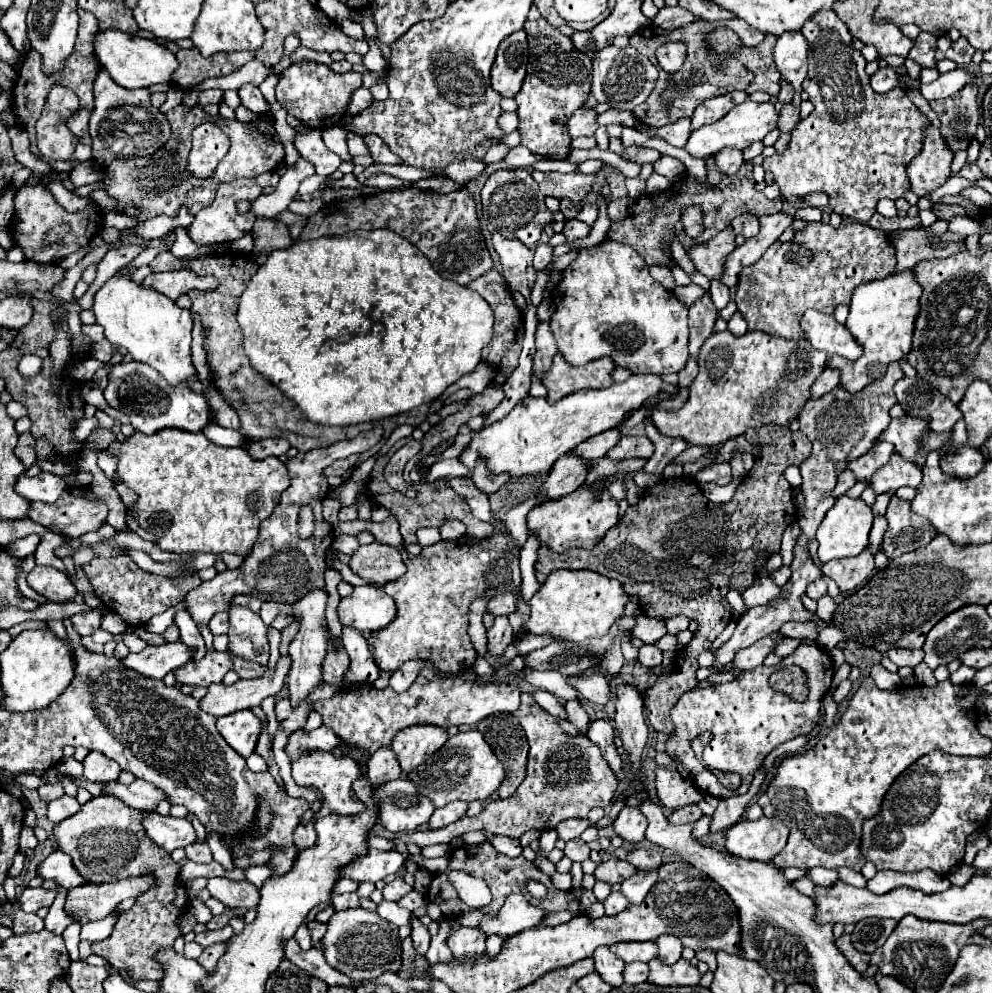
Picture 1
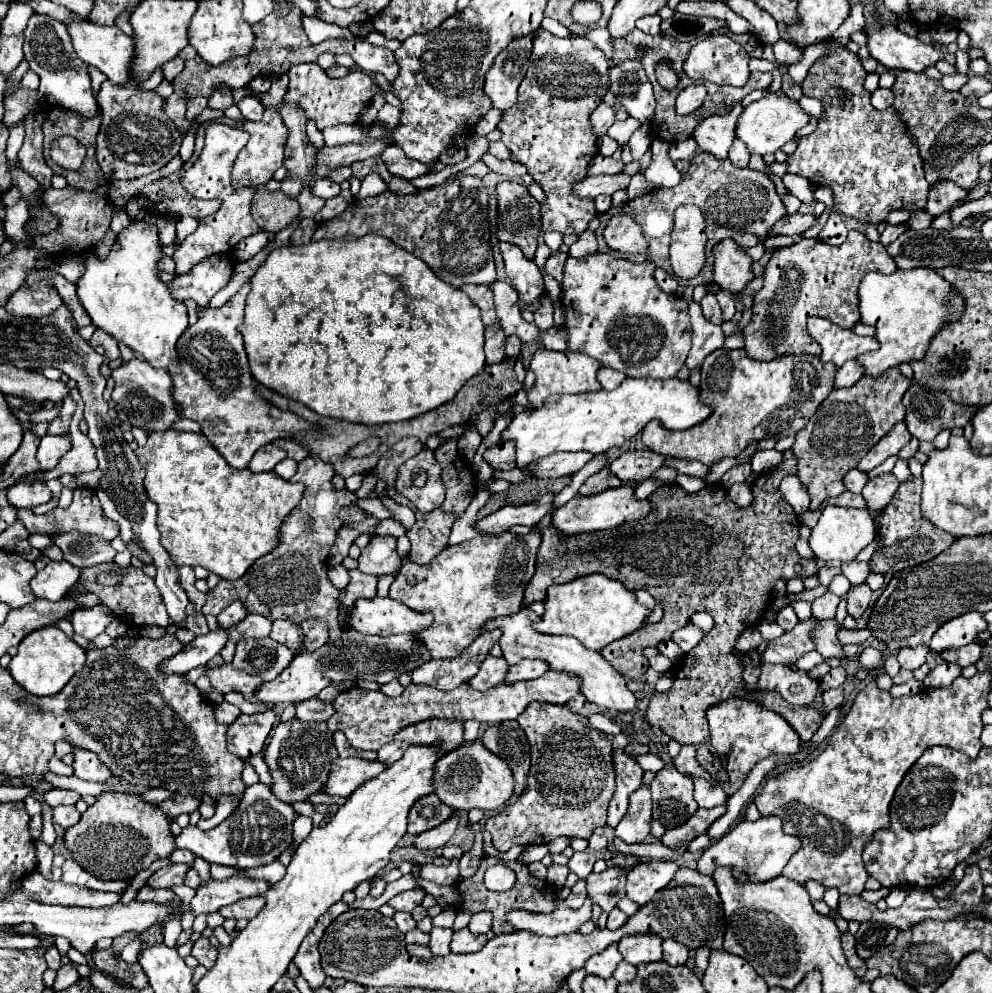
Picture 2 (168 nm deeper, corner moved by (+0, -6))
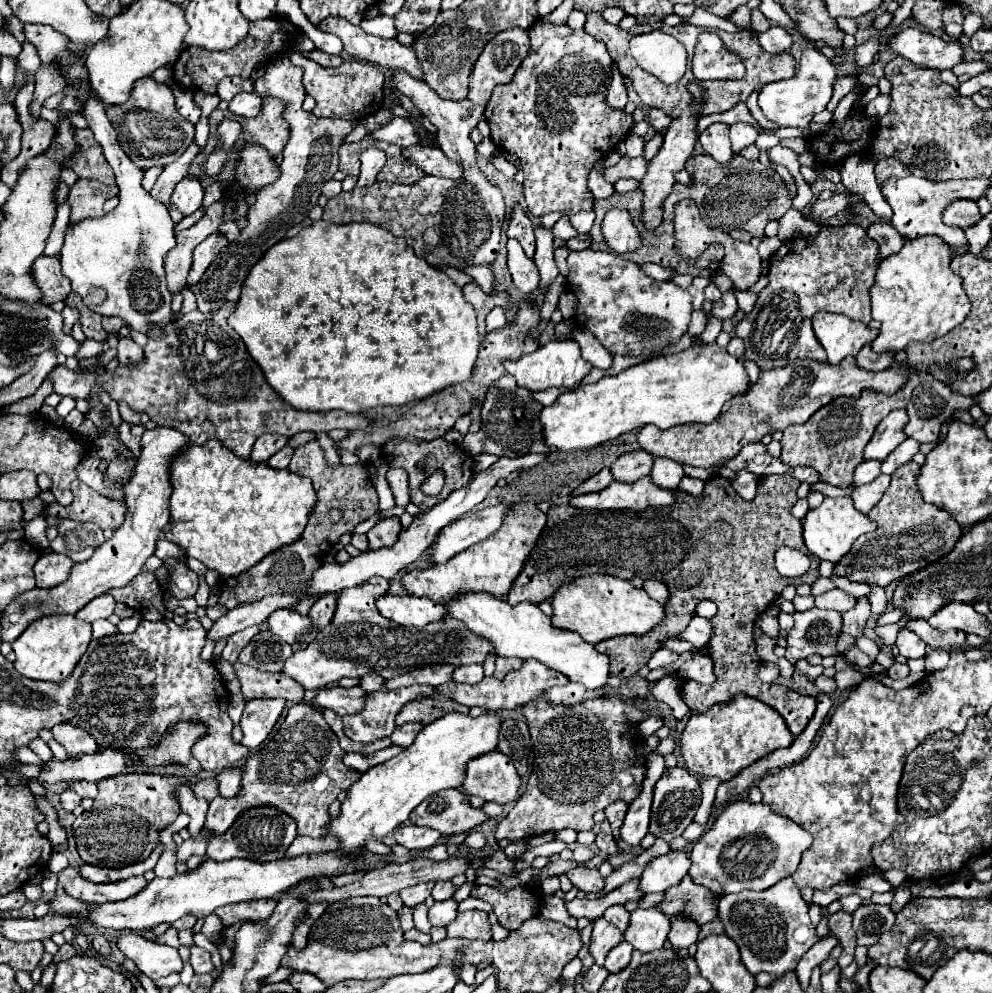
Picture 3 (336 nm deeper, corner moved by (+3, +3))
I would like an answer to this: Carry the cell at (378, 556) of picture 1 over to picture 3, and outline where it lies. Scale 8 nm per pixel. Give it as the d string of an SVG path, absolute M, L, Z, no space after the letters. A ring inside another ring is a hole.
M397 516L383 518L381 522L377 522L377 524L367 532L369 548L371 548L371 550L377 550L377 548L383 548L383 546L391 546L391 544L397 540L399 530L401 530L401 520L399 520Z

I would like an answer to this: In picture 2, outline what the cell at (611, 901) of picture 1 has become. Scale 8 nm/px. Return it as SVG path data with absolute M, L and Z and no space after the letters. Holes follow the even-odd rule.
M612 909L610 911L610 915L608 915L608 929L618 929L620 925L624 925L626 923L626 919L628 919L628 915L624 913L624 911L620 911L620 909Z

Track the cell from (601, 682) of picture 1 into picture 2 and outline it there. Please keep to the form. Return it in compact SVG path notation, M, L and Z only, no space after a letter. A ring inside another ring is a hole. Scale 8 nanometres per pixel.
M548 671L540 679L534 681L520 681L512 685L498 685L488 691L476 691L468 683L462 683L460 687L452 691L440 691L432 685L410 685L404 689L398 697L388 697L382 691L368 691L368 689L348 689L340 693L332 707L336 709L334 715L328 719L328 729L332 733L342 731L348 739L348 743L356 749L364 751L378 751L382 745L390 743L394 735L414 723L428 721L428 719L454 719L454 721L478 721L486 725L498 725L508 719L518 719L518 715L524 711L524 707L530 701L544 701L544 703L556 703L564 705L568 699L580 693L582 679L572 673L562 671Z

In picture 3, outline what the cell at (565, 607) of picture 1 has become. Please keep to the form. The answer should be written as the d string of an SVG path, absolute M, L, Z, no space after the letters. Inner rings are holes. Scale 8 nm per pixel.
M607 574L583 576L579 580L573 580L571 584L565 584L555 592L551 606L551 624L563 630L577 632L587 644L599 644L601 640L625 634L643 636L665 618L665 608L651 600L643 588L635 588L631 582Z

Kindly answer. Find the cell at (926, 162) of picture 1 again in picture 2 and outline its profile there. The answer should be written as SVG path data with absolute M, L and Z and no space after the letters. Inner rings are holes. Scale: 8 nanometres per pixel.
M938 181L934 185L930 185L928 191L928 201L926 201L926 211L930 215L942 215L950 205L958 203L960 199L964 199L968 195L966 189L958 187L954 181Z

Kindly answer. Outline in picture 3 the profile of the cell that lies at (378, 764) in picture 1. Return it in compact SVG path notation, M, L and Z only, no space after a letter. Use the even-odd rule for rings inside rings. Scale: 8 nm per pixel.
M409 722L409 724L403 724L403 726L397 726L395 732L391 734L391 740L393 744L397 746L411 746L417 738L417 734L423 730L423 724L417 724L417 722Z

